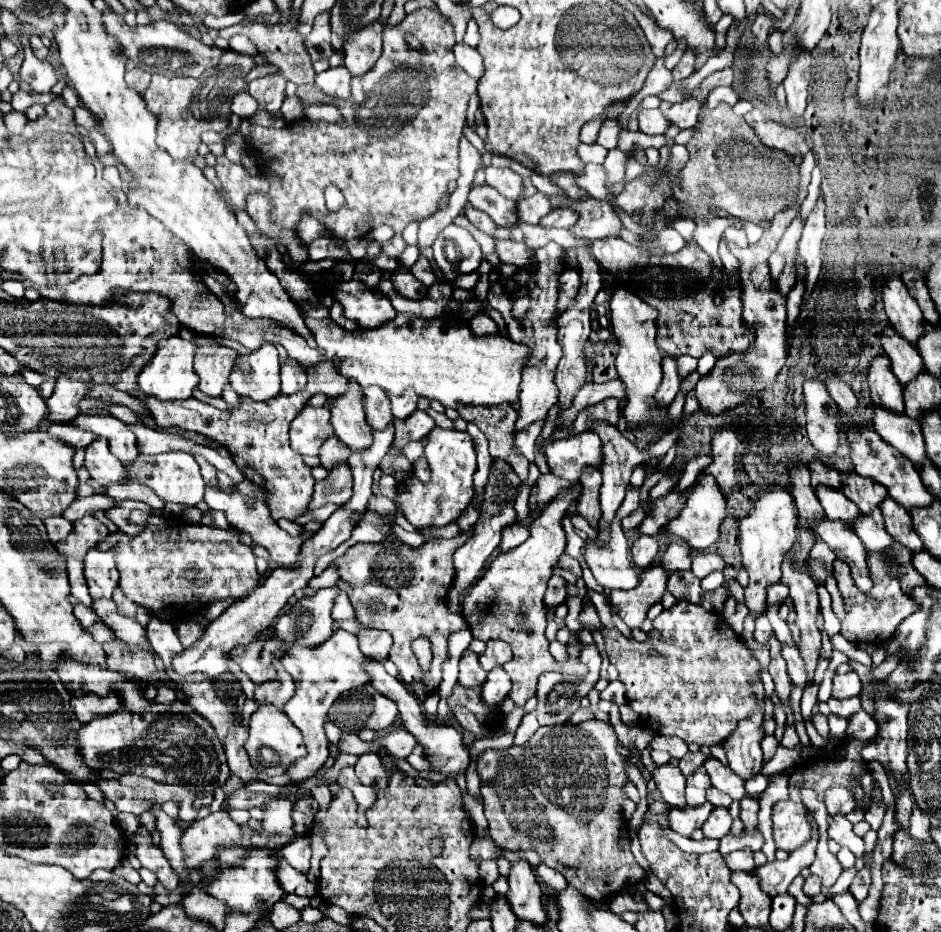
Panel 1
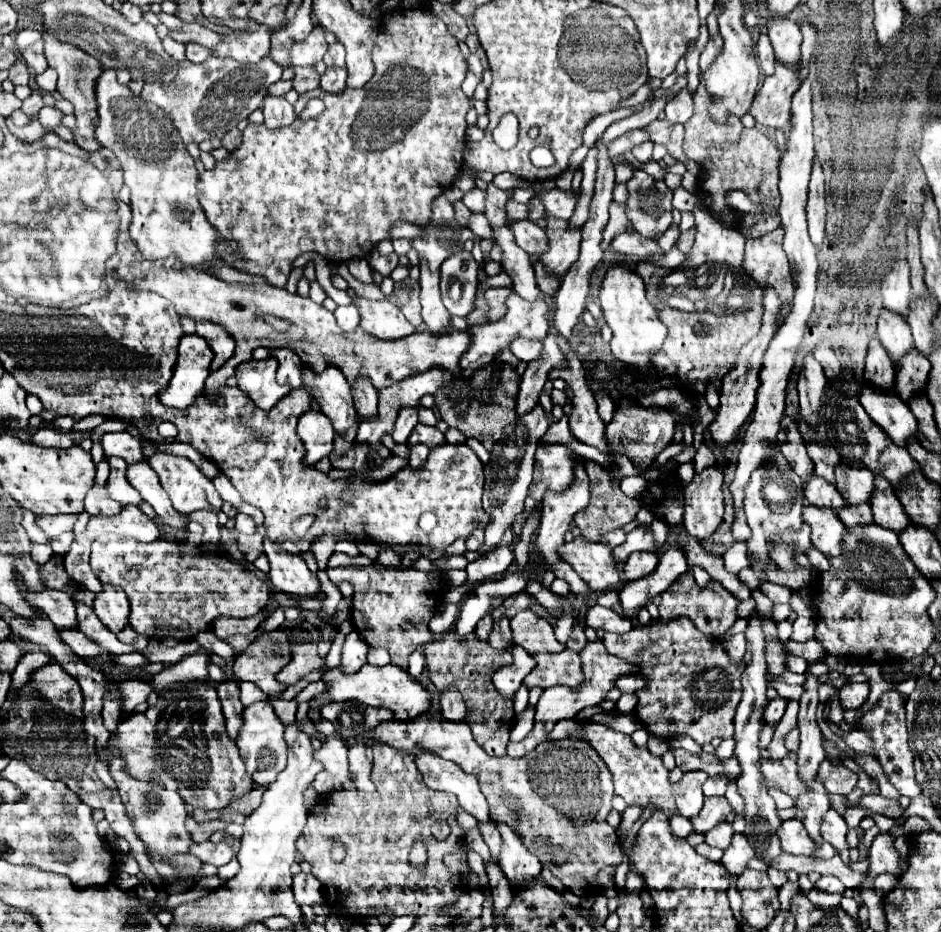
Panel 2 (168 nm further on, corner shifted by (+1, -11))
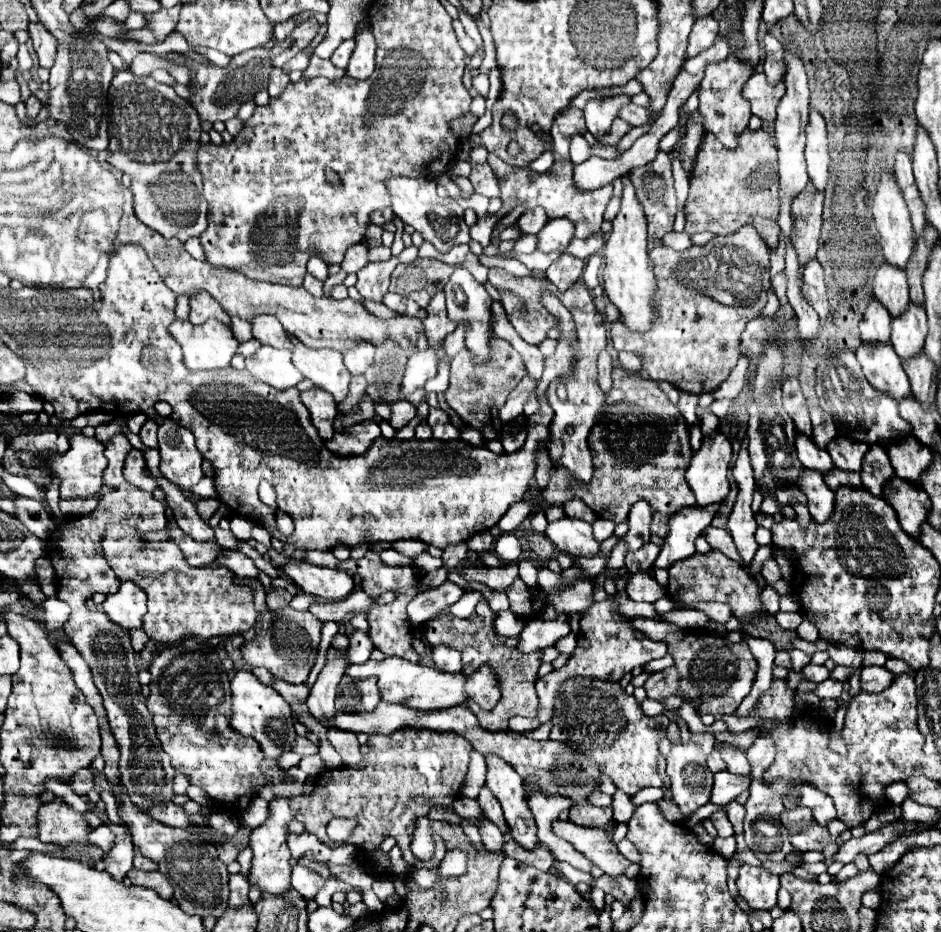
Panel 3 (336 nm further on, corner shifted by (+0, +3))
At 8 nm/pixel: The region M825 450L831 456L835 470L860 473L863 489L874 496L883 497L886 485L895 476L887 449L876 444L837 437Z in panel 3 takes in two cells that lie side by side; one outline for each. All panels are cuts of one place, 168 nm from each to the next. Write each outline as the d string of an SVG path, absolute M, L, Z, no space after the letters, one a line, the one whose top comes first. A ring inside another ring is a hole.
M837 437L831 443L828 443L825 450L831 456L835 470L859 473L862 471L863 459L870 450L870 445Z
M876 444L870 445L870 450L863 459L862 471L859 473L863 489L874 496L883 497L886 485L895 476L887 449Z

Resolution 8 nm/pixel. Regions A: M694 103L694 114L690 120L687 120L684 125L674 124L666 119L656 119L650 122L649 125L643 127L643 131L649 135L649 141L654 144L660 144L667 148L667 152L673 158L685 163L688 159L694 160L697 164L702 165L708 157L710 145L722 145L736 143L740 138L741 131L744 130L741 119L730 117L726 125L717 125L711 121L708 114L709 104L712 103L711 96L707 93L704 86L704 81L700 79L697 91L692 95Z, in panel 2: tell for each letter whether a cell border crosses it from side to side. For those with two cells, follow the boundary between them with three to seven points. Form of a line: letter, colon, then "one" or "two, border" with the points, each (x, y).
A: two, border (684, 125), (682, 149), (687, 159)

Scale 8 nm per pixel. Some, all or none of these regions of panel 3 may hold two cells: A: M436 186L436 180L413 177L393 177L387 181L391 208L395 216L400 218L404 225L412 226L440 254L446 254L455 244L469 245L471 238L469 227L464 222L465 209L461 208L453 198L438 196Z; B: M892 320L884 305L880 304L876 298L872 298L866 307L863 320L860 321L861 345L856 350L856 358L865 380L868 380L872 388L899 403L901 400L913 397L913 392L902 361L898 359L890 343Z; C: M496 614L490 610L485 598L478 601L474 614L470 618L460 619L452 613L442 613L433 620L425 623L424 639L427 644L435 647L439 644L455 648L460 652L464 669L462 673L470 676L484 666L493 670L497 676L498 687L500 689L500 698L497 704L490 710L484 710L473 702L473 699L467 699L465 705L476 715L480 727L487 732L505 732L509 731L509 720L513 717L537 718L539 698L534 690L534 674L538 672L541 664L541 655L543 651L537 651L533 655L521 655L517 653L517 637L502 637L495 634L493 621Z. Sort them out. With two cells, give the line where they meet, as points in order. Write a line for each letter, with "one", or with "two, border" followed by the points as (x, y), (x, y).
A: one
B: two, border (861, 341), (875, 343), (889, 343)
C: one

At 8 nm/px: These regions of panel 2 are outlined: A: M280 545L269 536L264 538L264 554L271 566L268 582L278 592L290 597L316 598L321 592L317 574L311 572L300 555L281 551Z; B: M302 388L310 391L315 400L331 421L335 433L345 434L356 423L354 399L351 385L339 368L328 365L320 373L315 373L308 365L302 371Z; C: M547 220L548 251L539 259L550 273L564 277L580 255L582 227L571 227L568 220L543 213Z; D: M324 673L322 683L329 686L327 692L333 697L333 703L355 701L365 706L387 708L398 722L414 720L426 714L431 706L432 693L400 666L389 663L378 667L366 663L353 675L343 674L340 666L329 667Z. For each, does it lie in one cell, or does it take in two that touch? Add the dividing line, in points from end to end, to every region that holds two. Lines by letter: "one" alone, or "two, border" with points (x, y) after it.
A: one
B: one
C: one
D: one

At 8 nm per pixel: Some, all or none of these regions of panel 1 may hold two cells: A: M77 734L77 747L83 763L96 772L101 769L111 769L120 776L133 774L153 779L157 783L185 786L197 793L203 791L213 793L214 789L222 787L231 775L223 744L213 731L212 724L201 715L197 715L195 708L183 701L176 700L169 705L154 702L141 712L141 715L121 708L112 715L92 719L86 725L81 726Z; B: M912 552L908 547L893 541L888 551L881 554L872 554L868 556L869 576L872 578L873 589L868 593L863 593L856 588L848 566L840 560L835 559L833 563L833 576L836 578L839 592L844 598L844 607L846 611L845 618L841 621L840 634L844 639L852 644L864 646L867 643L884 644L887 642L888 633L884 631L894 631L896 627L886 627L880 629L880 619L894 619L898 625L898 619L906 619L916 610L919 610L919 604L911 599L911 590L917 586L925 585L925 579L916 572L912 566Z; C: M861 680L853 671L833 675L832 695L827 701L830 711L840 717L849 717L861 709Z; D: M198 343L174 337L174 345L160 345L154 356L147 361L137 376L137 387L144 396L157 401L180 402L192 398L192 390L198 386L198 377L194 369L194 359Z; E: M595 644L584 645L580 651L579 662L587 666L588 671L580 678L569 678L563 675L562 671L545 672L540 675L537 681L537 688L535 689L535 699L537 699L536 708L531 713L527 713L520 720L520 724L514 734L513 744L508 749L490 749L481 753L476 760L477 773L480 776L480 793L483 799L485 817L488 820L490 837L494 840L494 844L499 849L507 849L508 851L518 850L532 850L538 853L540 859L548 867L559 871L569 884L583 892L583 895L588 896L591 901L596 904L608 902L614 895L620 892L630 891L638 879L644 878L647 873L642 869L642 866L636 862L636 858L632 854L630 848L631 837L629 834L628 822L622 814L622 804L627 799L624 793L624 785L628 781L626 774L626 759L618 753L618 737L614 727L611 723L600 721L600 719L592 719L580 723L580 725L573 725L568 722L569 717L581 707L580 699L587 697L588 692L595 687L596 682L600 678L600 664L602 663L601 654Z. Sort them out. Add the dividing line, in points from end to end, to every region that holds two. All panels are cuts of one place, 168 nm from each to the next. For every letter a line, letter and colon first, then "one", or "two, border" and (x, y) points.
A: one
B: one
C: two, border (831, 696), (836, 698), (858, 696)
D: one
E: two, border (567, 722), (542, 725), (523, 744), (514, 745)

